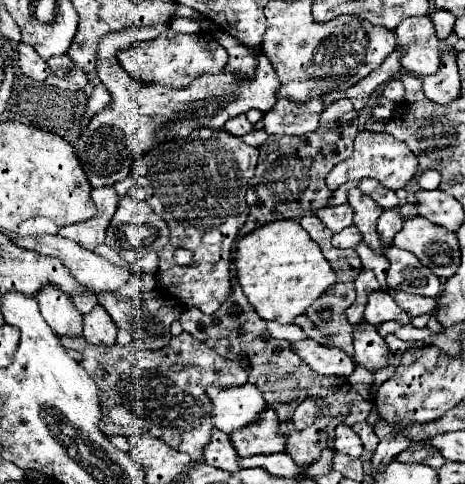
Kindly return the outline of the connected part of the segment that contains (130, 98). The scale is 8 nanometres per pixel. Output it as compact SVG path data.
M165 23L133 25L105 35L105 39L101 39L99 43L97 75L111 93L111 105L89 119L87 127L83 129L75 145L77 159L81 161L81 167L91 187L105 187L125 179L131 173L135 159L163 141L185 137L199 127L221 129L225 121L231 117L247 113L249 109L269 111L277 103L279 79L263 53L259 55L255 79L251 81L241 81L239 77L221 71L217 75L201 75L189 89L173 89L159 83L149 83L147 87L141 87L135 79L131 79L125 71L121 71L115 55L121 47L133 45L135 41L159 37L163 29Z

